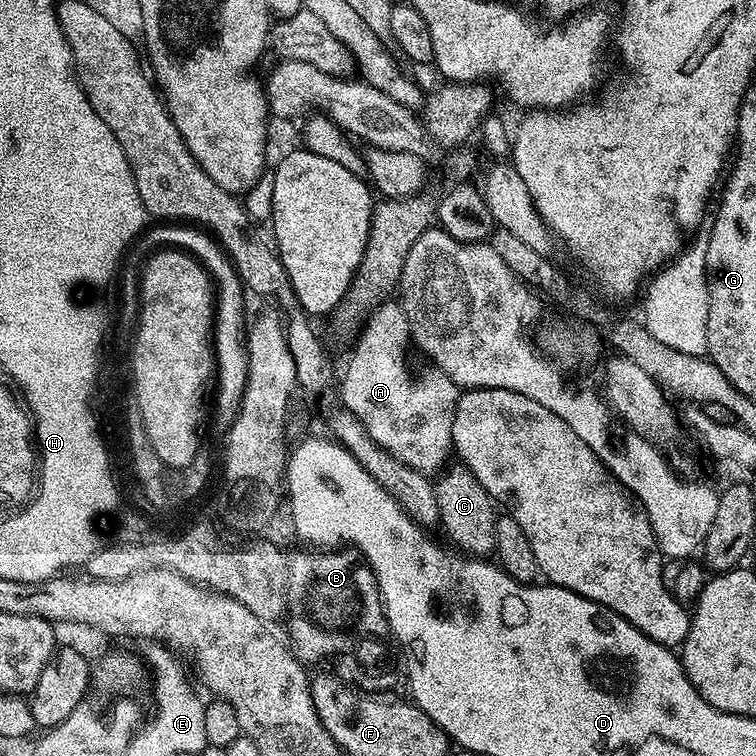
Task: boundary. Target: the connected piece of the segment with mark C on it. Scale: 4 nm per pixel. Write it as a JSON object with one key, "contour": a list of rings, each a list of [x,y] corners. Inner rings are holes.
{"contour":[[[459,462],[453,465],[453,468],[445,467],[435,481],[440,515],[439,527],[444,528],[445,534],[453,540],[451,543],[461,553],[477,558],[491,557],[496,551],[494,526],[498,515],[497,505],[482,486],[482,482],[478,482],[478,478],[474,478],[474,474],[470,474],[468,468]]]}

